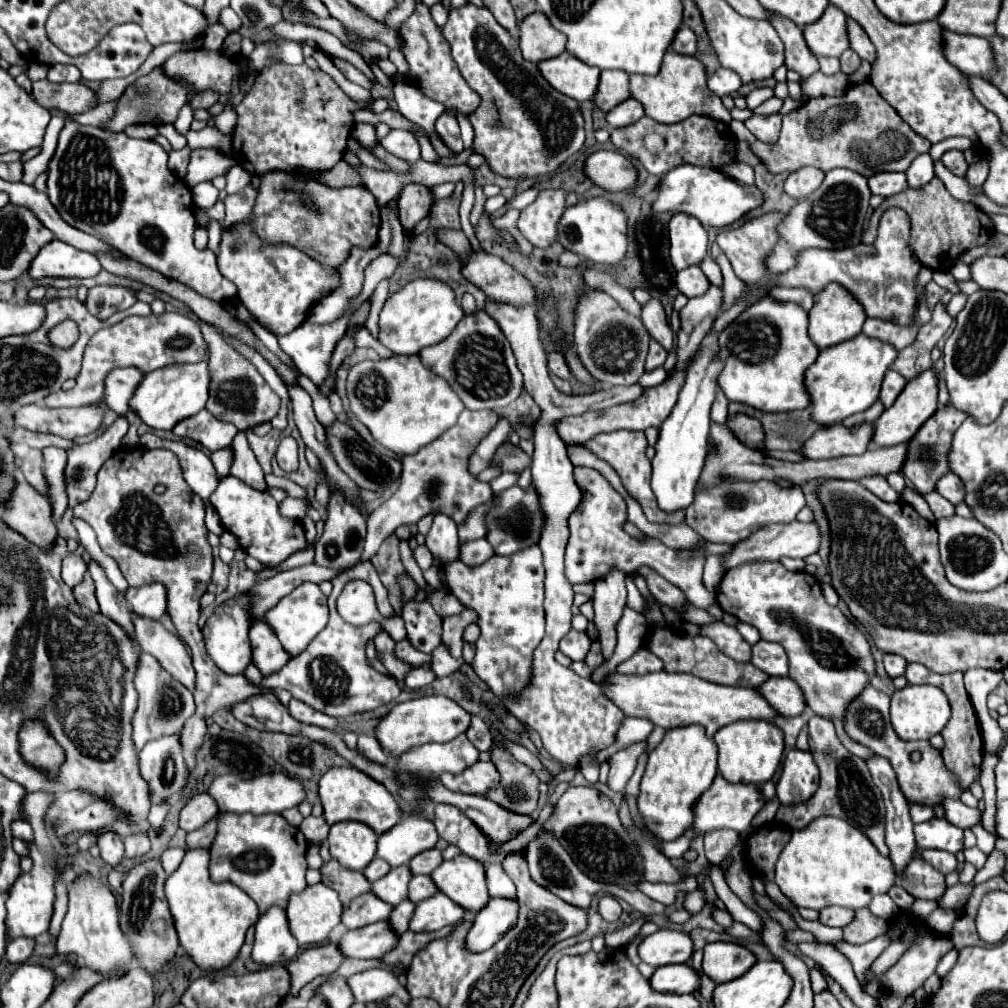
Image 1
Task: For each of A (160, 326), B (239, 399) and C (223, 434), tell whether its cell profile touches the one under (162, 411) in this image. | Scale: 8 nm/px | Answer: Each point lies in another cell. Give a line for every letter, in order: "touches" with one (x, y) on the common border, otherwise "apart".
A: touches (176, 363)
B: touches (209, 383)
C: touches (187, 416)

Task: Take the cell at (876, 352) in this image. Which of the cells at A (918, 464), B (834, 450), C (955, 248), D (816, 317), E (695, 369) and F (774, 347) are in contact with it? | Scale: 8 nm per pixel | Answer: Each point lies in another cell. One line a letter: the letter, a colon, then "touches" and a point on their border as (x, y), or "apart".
A: apart
B: touches (831, 424)
C: apart
D: touches (841, 342)
E: apart
F: touches (803, 378)

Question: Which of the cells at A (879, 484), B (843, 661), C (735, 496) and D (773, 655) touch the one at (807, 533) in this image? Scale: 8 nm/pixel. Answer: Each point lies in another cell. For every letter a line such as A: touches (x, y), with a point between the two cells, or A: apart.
A: apart
B: touches (753, 561)
C: touches (764, 526)
D: apart

